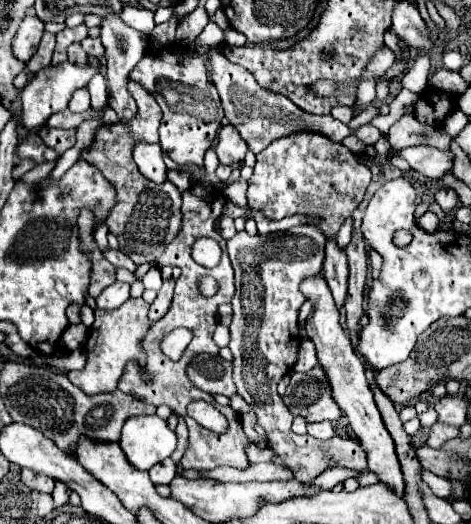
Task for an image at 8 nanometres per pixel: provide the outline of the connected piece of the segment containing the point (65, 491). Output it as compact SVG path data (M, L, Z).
M56 482L56 488L52 492L52 498L54 498L54 506L60 508L64 504L68 504L68 496L70 496L70 488L62 482Z

